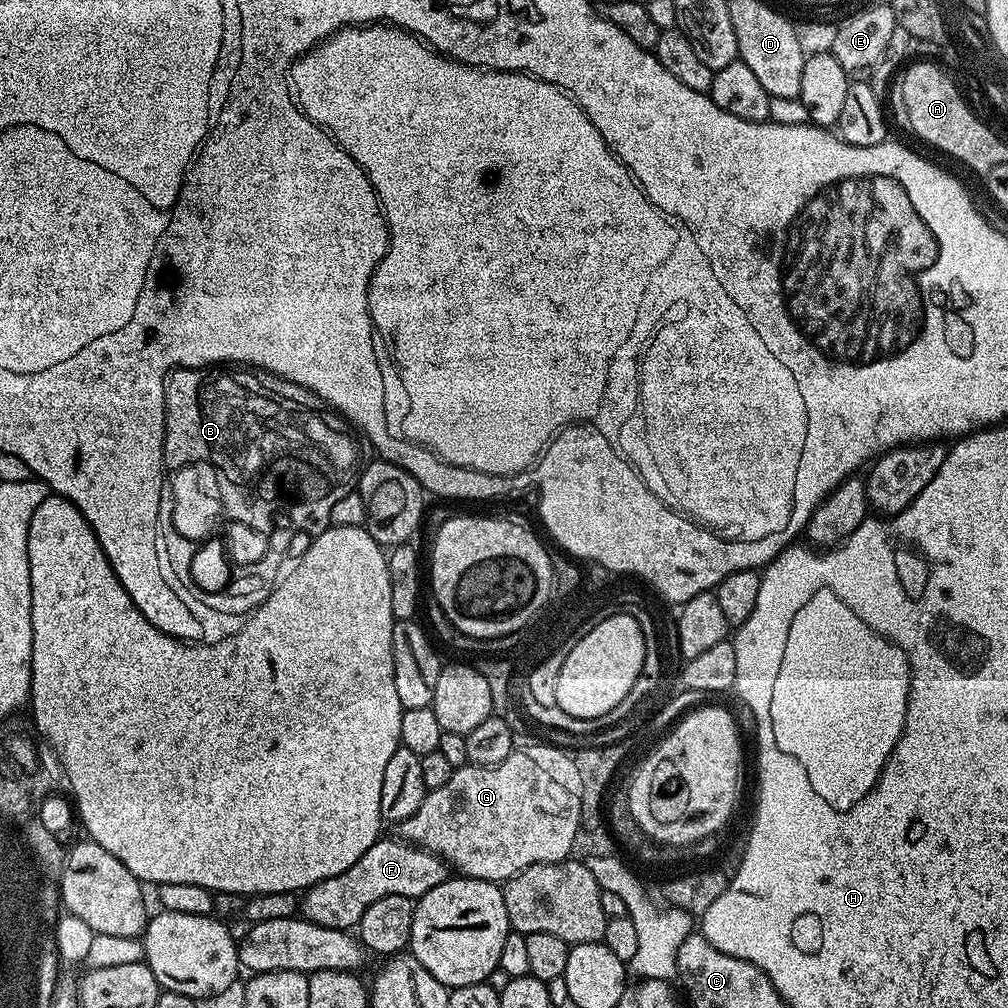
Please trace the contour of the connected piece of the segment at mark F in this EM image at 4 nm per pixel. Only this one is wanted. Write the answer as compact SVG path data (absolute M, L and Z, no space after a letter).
M403 838L377 840L350 870L342 870L342 874L334 874L334 878L326 878L313 888L307 889L302 896L303 919L327 928L352 930L359 925L362 914L378 898L386 898L390 894L402 894L415 901L425 896L434 886L449 879L449 865L440 856L427 852L417 844L409 844Z

